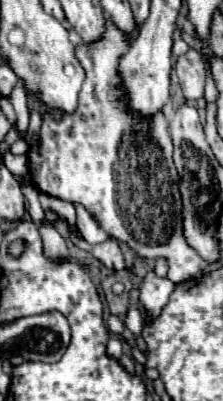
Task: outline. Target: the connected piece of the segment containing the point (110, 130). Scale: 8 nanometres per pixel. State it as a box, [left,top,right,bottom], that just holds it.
[30,21,206,283]

